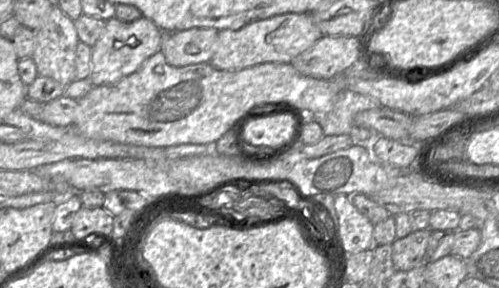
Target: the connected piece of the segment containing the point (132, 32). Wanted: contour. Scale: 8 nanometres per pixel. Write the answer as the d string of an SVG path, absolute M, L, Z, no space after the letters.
M143 16L132 22L124 22L115 17L108 20L103 34L91 47L89 80L93 87L116 85L136 72L152 55L160 51L162 33L153 21Z

